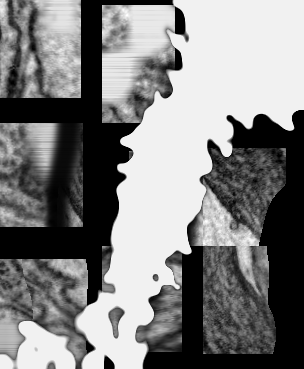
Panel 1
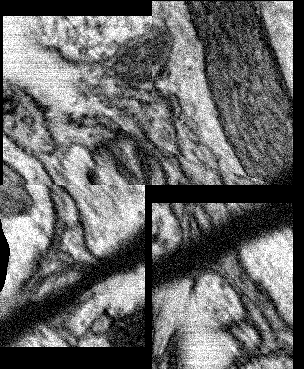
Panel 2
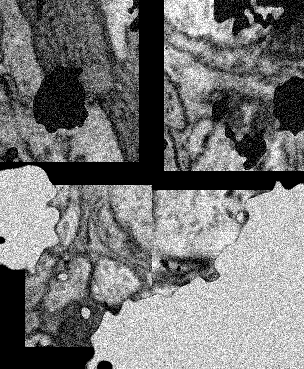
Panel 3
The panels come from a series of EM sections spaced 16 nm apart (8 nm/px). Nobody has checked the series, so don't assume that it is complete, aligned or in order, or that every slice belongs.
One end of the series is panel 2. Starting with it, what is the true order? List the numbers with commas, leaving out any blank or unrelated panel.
2, 3, 1

